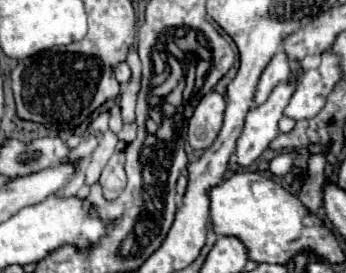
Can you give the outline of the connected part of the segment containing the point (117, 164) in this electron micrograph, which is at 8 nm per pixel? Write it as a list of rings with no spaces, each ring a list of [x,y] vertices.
[[[118,141],[116,153],[110,157],[110,161],[106,163],[106,167],[102,169],[102,175],[100,175],[100,187],[102,187],[102,193],[104,193],[104,197],[108,201],[116,199],[126,187],[126,171],[124,171],[126,157],[124,157],[124,149],[126,149],[126,143]]]

